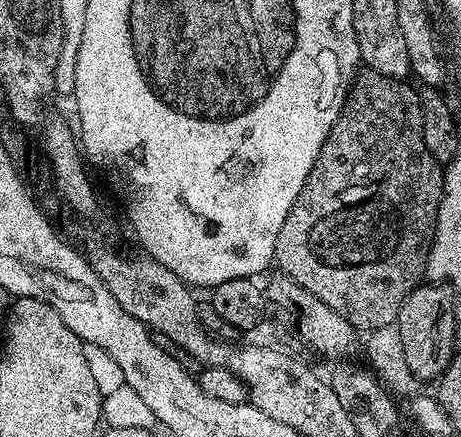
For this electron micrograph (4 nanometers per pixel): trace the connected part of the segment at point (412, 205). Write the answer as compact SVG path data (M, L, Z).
M363 70L356 75L342 105L337 122L333 126L333 130L329 130L329 134L325 138L325 146L321 146L321 154L317 158L317 162L313 162L313 170L309 170L309 178L305 178L305 186L301 186L301 194L297 194L297 202L293 202L293 206L289 210L289 218L285 218L285 226L281 226L281 234L277 234L277 246L275 247L275 259L274 263L279 264L279 268L282 275L288 280L294 281L295 284L303 287L313 294L315 298L319 298L321 302L329 306L329 309L335 310L337 314L353 325L360 333L368 334L377 330L381 326L389 326L396 323L399 319L399 311L401 306L405 302L407 295L415 288L418 288L420 284L424 283L427 275L427 259L429 258L429 250L431 249L431 243L435 237L435 227L437 226L437 214L439 213L439 203L443 197L443 173L444 169L435 161L433 154L429 154L429 149L425 146L425 134L423 133L423 111L421 110L421 102L419 101L418 91L413 87L410 88L410 83L402 80L394 80L389 78L385 74L377 74L370 70Z

